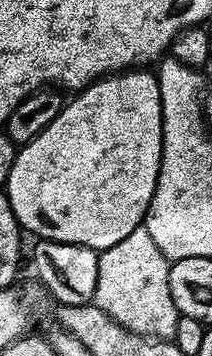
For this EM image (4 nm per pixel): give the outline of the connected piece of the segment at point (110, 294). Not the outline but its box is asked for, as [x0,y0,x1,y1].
[93,227,181,340]

